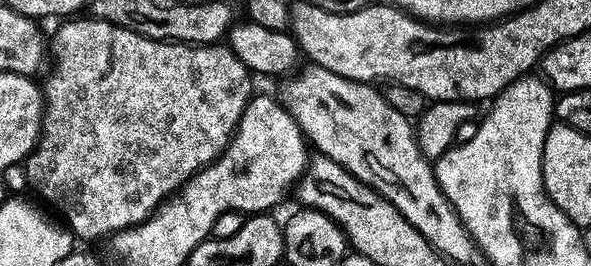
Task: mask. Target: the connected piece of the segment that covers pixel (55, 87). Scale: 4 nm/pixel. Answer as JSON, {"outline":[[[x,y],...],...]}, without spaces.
{"outline":[[[86,17],[86,19],[78,18],[76,21],[69,21],[66,27],[61,27],[57,31],[57,36],[52,36],[51,39],[51,55],[57,58],[57,68],[49,75],[49,80],[43,83],[43,94],[45,97],[45,122],[43,124],[43,130],[41,133],[41,141],[36,151],[25,160],[23,166],[27,177],[29,178],[29,187],[32,190],[37,190],[43,198],[49,203],[54,203],[59,210],[65,214],[65,219],[69,224],[67,224],[68,230],[72,232],[78,240],[81,239],[105,239],[108,240],[110,237],[119,234],[120,231],[126,231],[128,227],[138,227],[140,223],[146,223],[147,220],[153,217],[153,214],[159,210],[162,203],[173,198],[182,187],[186,187],[192,179],[197,176],[205,168],[216,163],[222,155],[225,154],[225,150],[229,148],[229,140],[237,134],[241,126],[241,118],[245,116],[245,110],[249,104],[251,96],[254,94],[253,83],[251,80],[251,72],[245,67],[243,61],[236,56],[236,53],[228,45],[210,45],[207,47],[194,47],[192,45],[186,45],[184,43],[160,43],[154,39],[145,39],[139,33],[131,33],[127,29],[122,27],[117,27],[114,23],[104,23],[102,19],[94,19],[92,17]]]}

